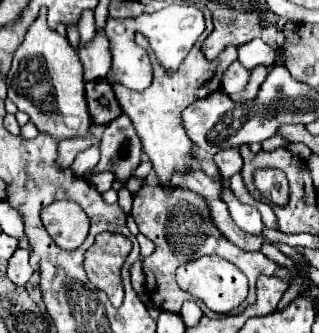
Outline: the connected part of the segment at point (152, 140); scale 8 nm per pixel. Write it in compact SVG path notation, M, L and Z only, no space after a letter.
M137 38L137 44L141 48L147 50L147 54L151 56L151 62L153 62L153 82L147 90L143 92L131 92L127 88L113 88L115 94L117 94L117 100L123 108L123 114L127 114L137 130L137 136L141 138L143 142L143 150L145 154L149 156L149 160L153 162L153 170L155 174L159 176L161 184L169 186L169 178L171 178L171 172L173 170L179 170L179 172L187 172L189 170L189 164L187 164L187 158L191 154L191 140L187 140L187 134L183 132L183 126L179 124L179 116L183 112L183 108L187 108L189 104L193 104L195 100L203 98L203 96L209 96L211 92L219 90L221 88L221 76L223 72L227 70L227 66L231 62L237 60L237 48L235 46L225 46L225 50L215 58L215 60L207 60L201 52L201 44L203 44L205 38L199 38L195 48L191 48L191 52L187 54L187 58L181 62L181 66L175 70L175 72L167 72L155 52L151 50L147 38Z

